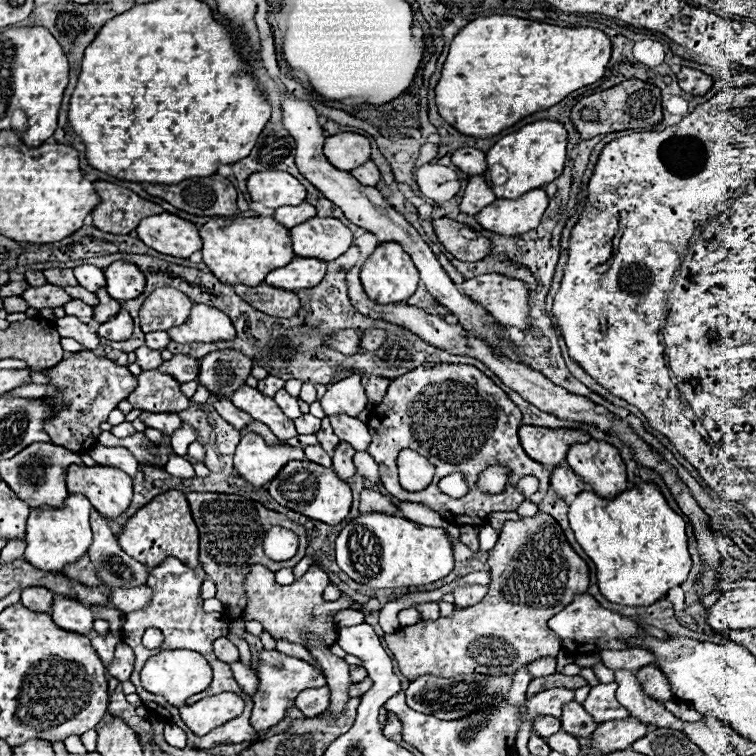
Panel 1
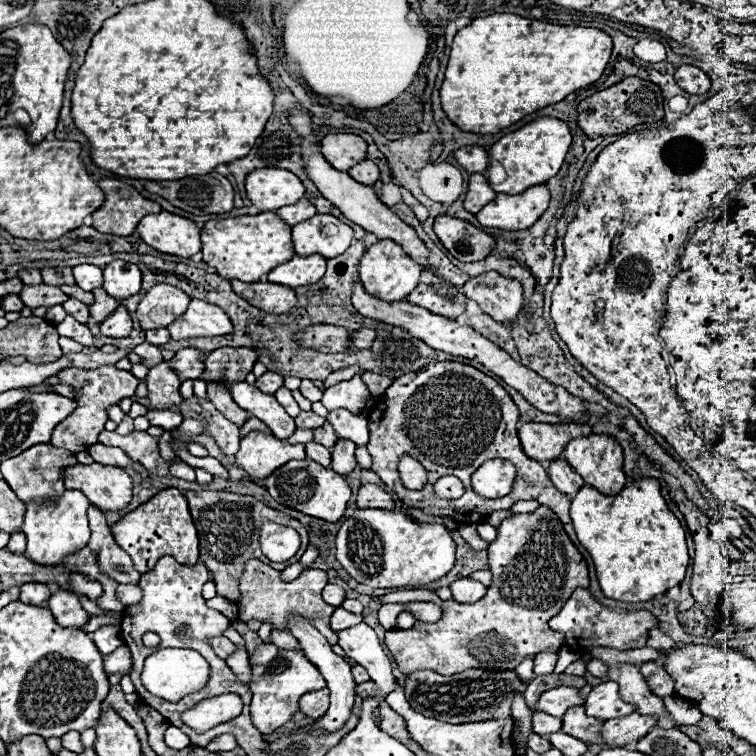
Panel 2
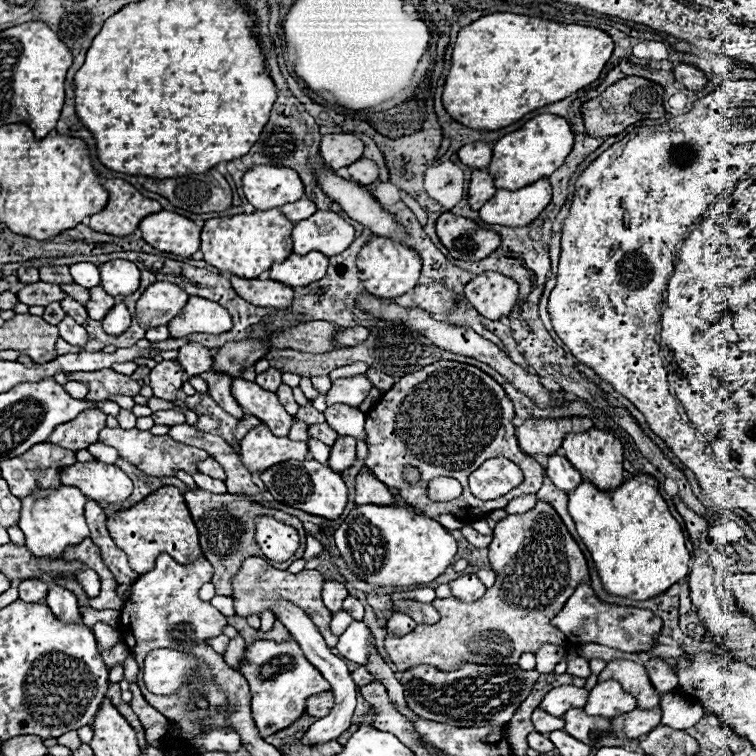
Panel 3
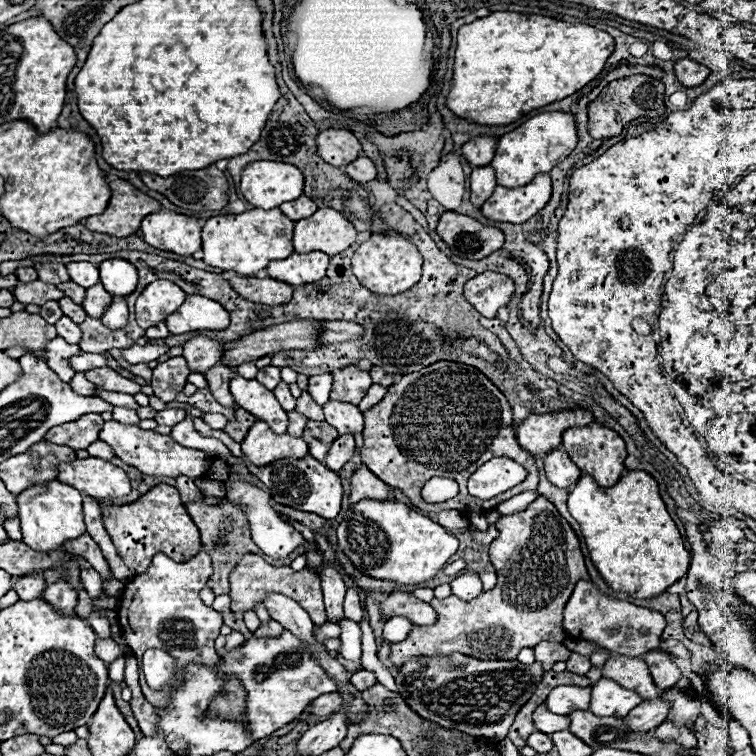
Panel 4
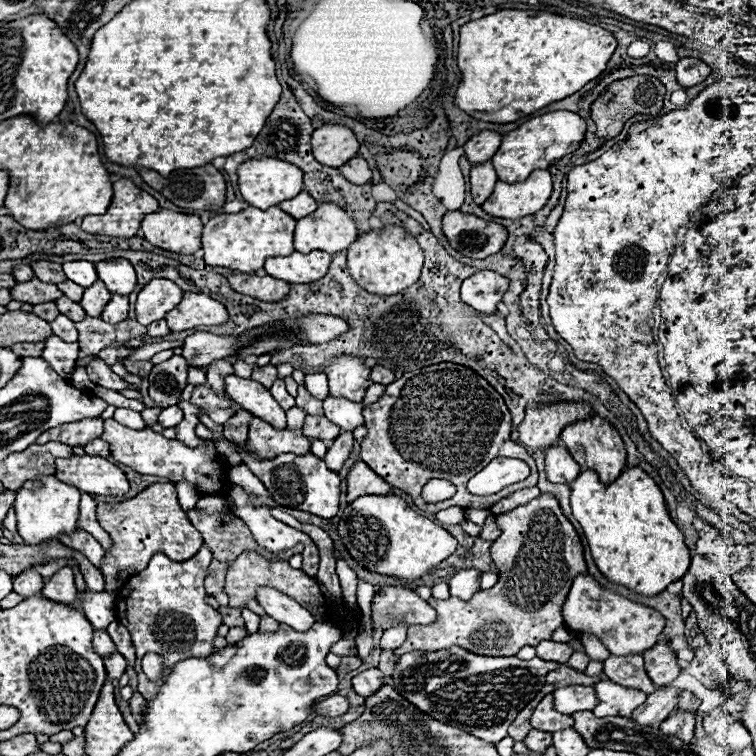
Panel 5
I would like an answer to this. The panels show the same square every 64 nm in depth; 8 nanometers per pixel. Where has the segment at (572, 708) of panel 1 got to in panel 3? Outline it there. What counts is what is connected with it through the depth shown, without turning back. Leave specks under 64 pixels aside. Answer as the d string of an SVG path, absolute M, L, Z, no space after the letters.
M572 708L564 714L566 720L566 732L580 742L592 746L592 748L602 748L602 746L628 746L638 740L624 740L624 738L614 738L610 736L610 720L600 718L600 716L588 716L582 708Z

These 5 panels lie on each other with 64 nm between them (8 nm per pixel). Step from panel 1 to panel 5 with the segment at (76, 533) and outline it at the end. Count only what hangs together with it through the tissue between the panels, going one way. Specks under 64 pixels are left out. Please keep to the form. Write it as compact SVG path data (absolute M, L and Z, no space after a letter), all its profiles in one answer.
M40 476L40 480L28 480L18 492L14 500L16 518L18 518L18 534L28 544L40 544L44 540L56 538L62 532L74 532L78 520L78 502L80 490L72 488L56 480L54 476Z

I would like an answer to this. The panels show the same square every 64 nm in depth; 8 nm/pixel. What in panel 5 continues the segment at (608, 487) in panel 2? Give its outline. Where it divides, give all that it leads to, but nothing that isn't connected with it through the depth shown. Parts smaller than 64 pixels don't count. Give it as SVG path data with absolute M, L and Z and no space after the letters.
M590 416L586 420L568 424L562 430L560 438L566 444L568 452L574 456L574 460L582 468L594 470L602 482L612 482L618 476L618 472L622 472L626 466L626 450L624 450L624 442L618 434L618 430L610 422L602 420L600 416Z

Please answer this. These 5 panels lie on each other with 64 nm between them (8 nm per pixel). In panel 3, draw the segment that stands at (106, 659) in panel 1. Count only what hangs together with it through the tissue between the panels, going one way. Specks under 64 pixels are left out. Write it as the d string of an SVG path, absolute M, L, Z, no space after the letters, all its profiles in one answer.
M96 622L94 628L92 628L92 632L94 632L96 640L98 640L98 646L102 646L102 648L112 648L112 644L122 642L120 632L116 628L104 624L104 622Z

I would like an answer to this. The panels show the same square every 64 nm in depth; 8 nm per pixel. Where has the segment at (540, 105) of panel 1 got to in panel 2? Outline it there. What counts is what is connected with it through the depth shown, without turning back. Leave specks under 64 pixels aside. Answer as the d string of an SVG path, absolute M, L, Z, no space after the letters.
M492 14L472 20L462 28L454 42L446 68L446 78L440 88L440 100L446 116L460 128L476 134L496 134L512 126L526 114L564 100L568 94L594 84L604 74L612 54L612 40L598 28L556 26L540 20L528 20L518 14Z

